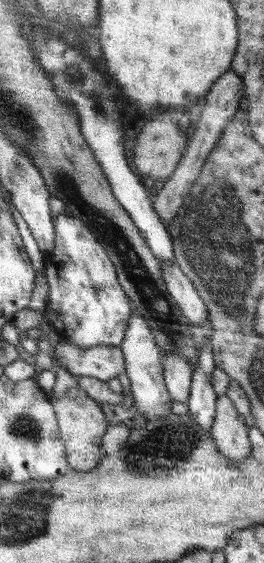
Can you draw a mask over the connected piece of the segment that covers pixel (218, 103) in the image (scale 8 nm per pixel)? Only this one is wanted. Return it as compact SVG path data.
M229 71L217 79L215 85L208 91L201 117L196 123L192 141L186 147L186 152L184 158L181 159L180 166L177 166L174 173L164 181L162 190L157 191L157 194L152 197L152 206L165 227L168 228L170 223L174 221L174 217L178 215L178 211L180 211L180 207L184 203L184 198L187 197L192 186L195 185L196 179L207 162L208 156L219 141L220 135L223 134L224 127L237 111L241 94L244 92L242 91L242 85L244 85L243 79L235 72Z

